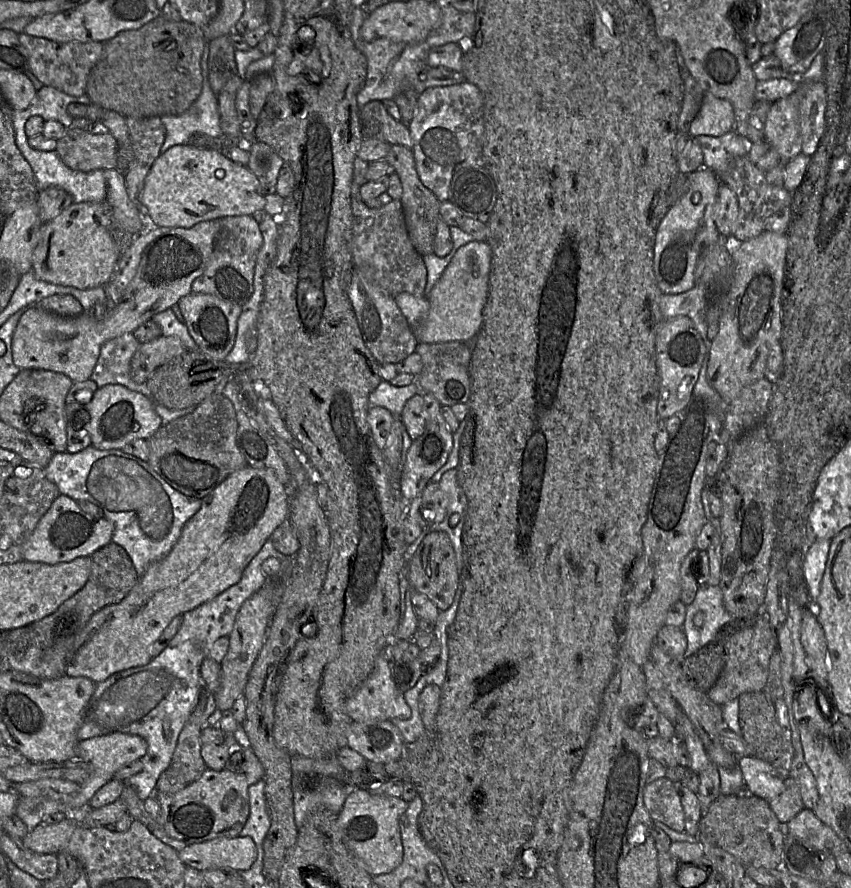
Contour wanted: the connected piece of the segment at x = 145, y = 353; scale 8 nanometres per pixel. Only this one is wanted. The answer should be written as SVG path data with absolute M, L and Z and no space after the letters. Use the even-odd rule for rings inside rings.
M162 335L150 342L140 343L130 361L130 376L135 383L145 383L158 367L186 351L174 336Z

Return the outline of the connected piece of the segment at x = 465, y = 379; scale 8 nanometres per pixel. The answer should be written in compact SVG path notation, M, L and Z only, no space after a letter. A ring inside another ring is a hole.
M441 342L418 343L416 346L422 360L422 369L416 376L416 382L422 393L432 394L441 406L453 406L468 403L470 398L469 364L472 351L467 343Z

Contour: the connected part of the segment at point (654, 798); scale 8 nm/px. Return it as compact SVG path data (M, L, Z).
M668 777L659 778L644 788L644 805L653 819L671 829L685 831L685 813L675 783Z

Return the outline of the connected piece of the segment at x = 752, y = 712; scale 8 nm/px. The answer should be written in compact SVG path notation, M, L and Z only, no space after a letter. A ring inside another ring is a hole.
M764 691L745 692L739 696L741 736L754 751L754 756L774 763L783 752L783 730L778 722L775 703Z

